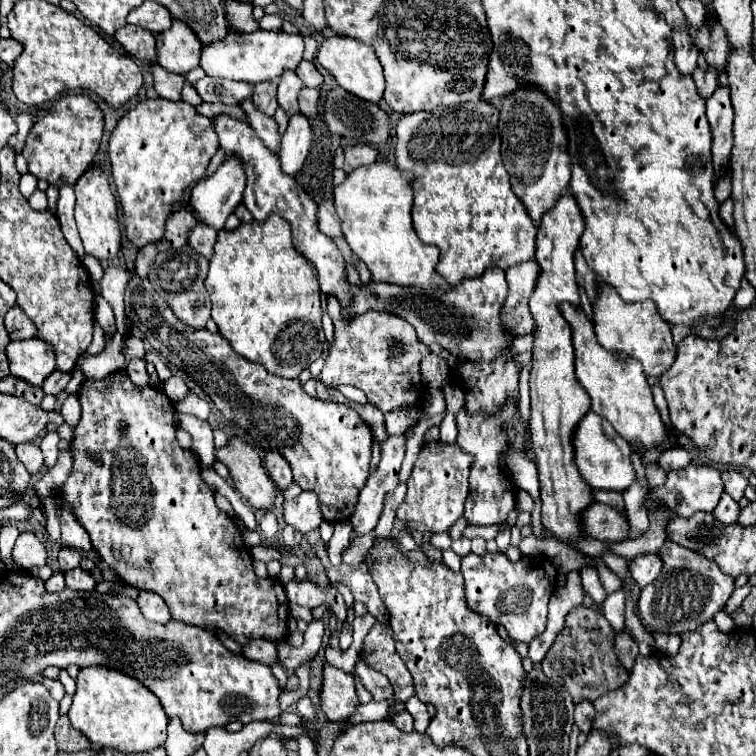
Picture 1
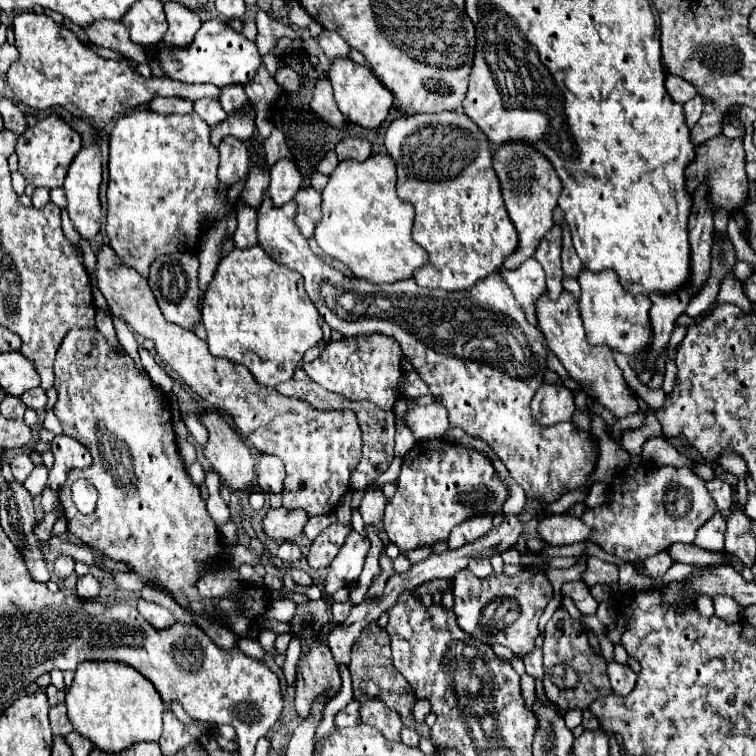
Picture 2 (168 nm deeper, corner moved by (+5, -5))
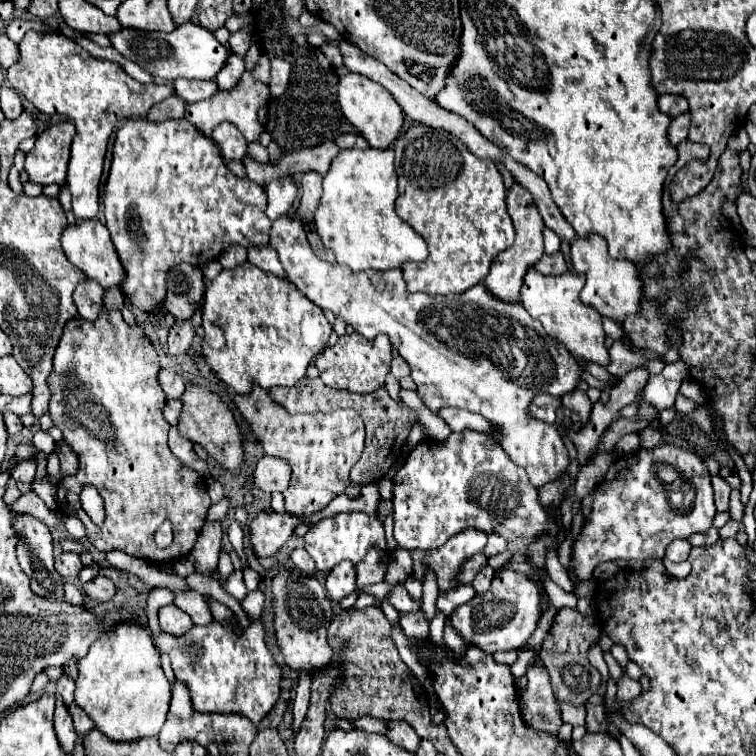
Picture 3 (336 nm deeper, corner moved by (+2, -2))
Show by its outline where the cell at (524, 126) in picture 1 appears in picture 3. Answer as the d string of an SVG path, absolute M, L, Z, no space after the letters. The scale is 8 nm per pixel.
M516 182L508 192L506 204L508 204L508 214L514 222L516 242L508 250L498 254L498 258L494 258L490 274L484 280L484 286L486 286L486 290L490 290L494 294L494 298L502 298L502 302L520 302L520 288L524 282L524 274L544 254L544 244L542 244L544 222L542 222L542 216L538 214L538 208L534 206L534 200L530 198L530 192L524 190L522 186L518 186Z

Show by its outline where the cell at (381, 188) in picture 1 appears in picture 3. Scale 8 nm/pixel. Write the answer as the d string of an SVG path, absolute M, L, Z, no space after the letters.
M340 150L332 160L322 184L324 192L314 212L316 232L324 246L334 252L336 262L360 270L390 270L404 262L424 262L428 258L426 242L398 218L394 202L398 198L394 150Z

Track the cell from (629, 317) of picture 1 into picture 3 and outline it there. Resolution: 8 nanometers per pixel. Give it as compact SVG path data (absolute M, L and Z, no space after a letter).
M590 234L590 238L574 238L570 248L570 260L576 274L582 274L586 278L586 286L582 288L582 302L596 308L602 316L612 318L614 322L624 322L628 314L634 314L640 310L642 300L642 282L638 280L638 270L632 262L626 262L624 258L610 258L606 254L606 240L598 238L596 234Z

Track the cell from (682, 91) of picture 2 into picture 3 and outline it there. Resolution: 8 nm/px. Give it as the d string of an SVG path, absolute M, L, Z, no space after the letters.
M664 94L658 98L658 108L662 110L662 114L676 118L678 114L684 114L688 110L688 102L682 96L674 96L674 94Z

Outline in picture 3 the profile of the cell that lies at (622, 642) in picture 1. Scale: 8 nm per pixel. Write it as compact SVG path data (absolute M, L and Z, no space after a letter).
M624 676L620 682L618 682L618 700L620 702L632 702L636 698L636 694L642 692L642 686L640 682Z

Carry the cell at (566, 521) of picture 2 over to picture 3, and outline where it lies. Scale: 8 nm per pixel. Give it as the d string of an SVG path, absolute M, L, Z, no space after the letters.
M474 430L452 432L448 440L436 442L432 438L422 440L408 456L406 464L394 476L394 538L400 548L412 550L436 550L454 534L476 528L486 534L496 532L506 540L514 538L540 538L540 534L556 534L556 524L548 518L546 510L538 502L538 492L530 486L526 472L516 466L508 454L490 436Z

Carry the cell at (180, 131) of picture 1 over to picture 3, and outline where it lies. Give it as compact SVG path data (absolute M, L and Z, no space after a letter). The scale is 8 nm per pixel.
M130 118L116 132L112 166L104 186L104 218L124 266L126 278L122 280L122 290L134 308L142 312L158 308L166 298L166 278L170 270L182 262L204 266L234 244L244 248L268 246L272 222L264 210L266 192L262 186L248 178L234 176L220 160L212 140L188 120L180 118L154 124L146 118Z

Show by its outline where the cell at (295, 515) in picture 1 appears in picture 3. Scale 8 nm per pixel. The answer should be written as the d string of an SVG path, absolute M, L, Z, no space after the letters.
M258 514L250 524L250 546L254 556L268 558L278 552L292 536L300 522L290 514Z

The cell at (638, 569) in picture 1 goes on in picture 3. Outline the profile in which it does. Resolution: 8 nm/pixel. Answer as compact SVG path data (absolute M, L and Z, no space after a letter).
M674 540L670 542L670 546L666 548L666 558L672 562L682 562L688 558L690 554L690 542L688 540Z

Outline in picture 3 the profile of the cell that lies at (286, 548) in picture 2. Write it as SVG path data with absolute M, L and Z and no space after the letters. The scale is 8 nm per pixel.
M300 548L300 550L294 550L290 560L292 560L292 562L294 562L294 566L296 566L298 570L302 570L302 572L316 572L314 560L310 558L310 554L308 554L304 548Z

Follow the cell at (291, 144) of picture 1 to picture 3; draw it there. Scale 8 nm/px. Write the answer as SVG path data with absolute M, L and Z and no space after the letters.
M280 178L278 182L268 184L266 194L268 194L266 216L270 220L278 220L290 212L292 204L296 200L296 186L294 186L292 178Z

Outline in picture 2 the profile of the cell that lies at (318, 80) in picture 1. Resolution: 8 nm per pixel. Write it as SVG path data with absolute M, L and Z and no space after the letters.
M283 67L275 73L275 81L279 85L285 87L285 91L299 91L301 87L301 81L299 81L299 75L291 69L291 67Z

